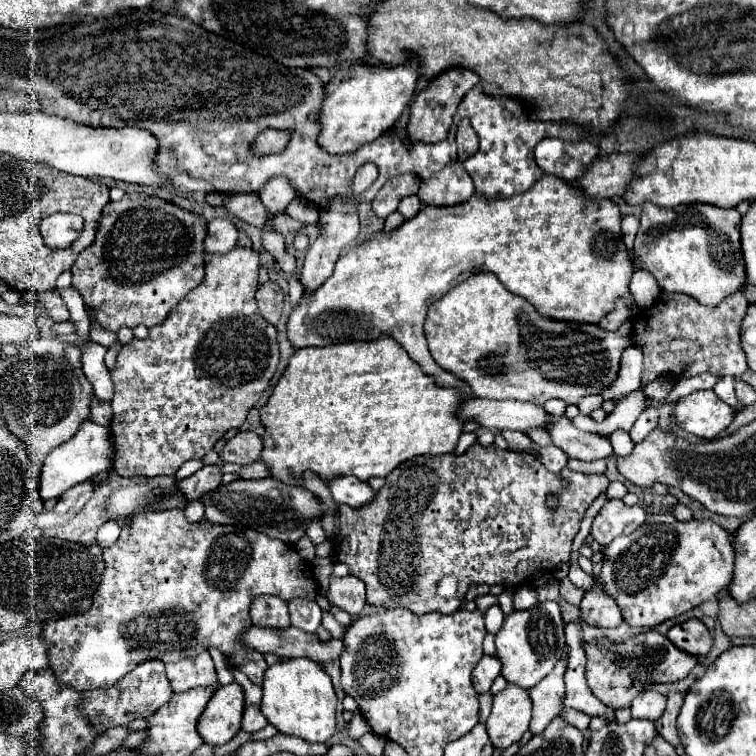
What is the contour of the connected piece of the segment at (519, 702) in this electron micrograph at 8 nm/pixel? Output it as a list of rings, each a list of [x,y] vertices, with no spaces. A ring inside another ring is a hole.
[[[506,685],[504,691],[494,695],[492,713],[486,721],[488,737],[494,749],[506,749],[520,741],[528,731],[532,715],[532,701],[526,689],[518,685]]]

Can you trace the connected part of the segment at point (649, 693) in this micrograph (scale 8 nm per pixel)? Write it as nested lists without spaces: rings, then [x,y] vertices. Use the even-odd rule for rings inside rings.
[[[646,689],[642,691],[634,701],[632,701],[632,717],[634,719],[650,719],[650,721],[656,721],[662,717],[666,709],[666,697],[652,691],[652,689]]]

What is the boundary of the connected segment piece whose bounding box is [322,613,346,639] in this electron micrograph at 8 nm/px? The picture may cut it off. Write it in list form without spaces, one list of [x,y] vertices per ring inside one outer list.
[[[324,613],[324,617],[322,617],[322,625],[328,629],[328,633],[330,633],[334,639],[344,639],[346,627],[340,625],[330,613]]]

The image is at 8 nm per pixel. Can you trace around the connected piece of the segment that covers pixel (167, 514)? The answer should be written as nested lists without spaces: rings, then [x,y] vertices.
[[[184,509],[170,511],[144,511],[136,517],[124,519],[118,541],[104,549],[106,571],[96,593],[90,611],[50,621],[44,625],[40,637],[48,645],[50,667],[56,677],[78,691],[90,691],[110,687],[130,673],[140,661],[162,659],[168,661],[168,653],[184,651],[192,645],[204,649],[216,647],[224,657],[230,659],[256,685],[262,685],[264,671],[268,669],[264,655],[248,645],[240,645],[236,637],[252,625],[250,605],[260,595],[276,595],[280,599],[316,599],[316,579],[312,567],[296,553],[296,549],[284,541],[270,539],[254,529],[238,529],[236,525],[216,525],[206,519],[190,523]]]

